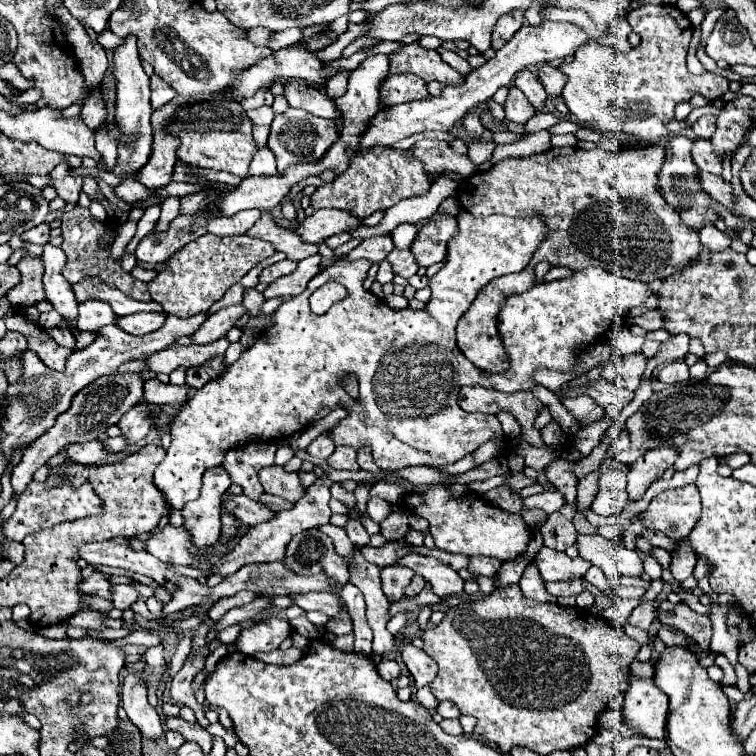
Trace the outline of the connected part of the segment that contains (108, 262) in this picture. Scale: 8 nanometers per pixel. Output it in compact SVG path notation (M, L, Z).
M75 206L71 210L67 210L61 218L61 236L63 236L63 244L61 250L67 254L67 264L63 268L63 276L75 284L83 279L83 276L99 276L101 280L105 280L109 286L133 296L135 300L143 300L149 302L151 296L145 290L145 282L135 280L129 272L125 272L121 268L121 264L117 260L111 258L111 246L101 246L101 238L105 232L113 230L113 222L105 220L105 222L97 222L95 218L91 218L89 208L83 206Z

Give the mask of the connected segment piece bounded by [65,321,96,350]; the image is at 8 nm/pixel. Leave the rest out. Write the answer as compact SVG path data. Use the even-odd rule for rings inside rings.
M75 321L66 322L65 325L72 332L76 339L76 350L83 349L85 346L89 346L96 338L95 332L80 331L77 328Z

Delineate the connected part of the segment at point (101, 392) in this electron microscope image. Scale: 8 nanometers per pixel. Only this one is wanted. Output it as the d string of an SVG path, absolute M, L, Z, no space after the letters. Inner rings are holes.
M115 372L111 376L101 376L99 380L95 380L95 384L89 384L87 388L83 388L83 392L79 392L79 396L75 396L75 400L71 402L71 408L59 414L55 424L25 448L21 462L11 472L13 498L19 498L23 494L23 490L33 480L33 474L37 472L37 468L45 464L51 456L55 456L63 446L95 440L99 434L107 432L109 426L117 424L121 416L141 400L141 394L143 394L143 380L139 378L137 372L127 372L127 374Z

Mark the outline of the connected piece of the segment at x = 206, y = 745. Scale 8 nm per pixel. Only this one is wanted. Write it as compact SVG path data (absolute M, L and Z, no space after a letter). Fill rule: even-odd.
M167 718L167 728L171 728L171 730L177 730L187 742L195 742L195 744L199 744L201 746L201 750L203 750L203 754L207 754L209 750L211 750L211 740L213 740L213 736L205 730L205 728L201 728L199 724L187 724L183 718Z

